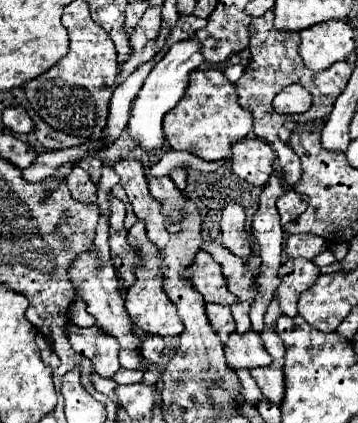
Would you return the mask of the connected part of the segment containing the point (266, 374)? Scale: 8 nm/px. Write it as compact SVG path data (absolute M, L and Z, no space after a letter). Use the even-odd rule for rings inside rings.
M274 360L270 366L254 368L254 372L252 372L252 378L260 386L262 394L268 398L268 402L272 402L276 406L282 404L282 396L286 390L282 366L284 366L284 360Z

